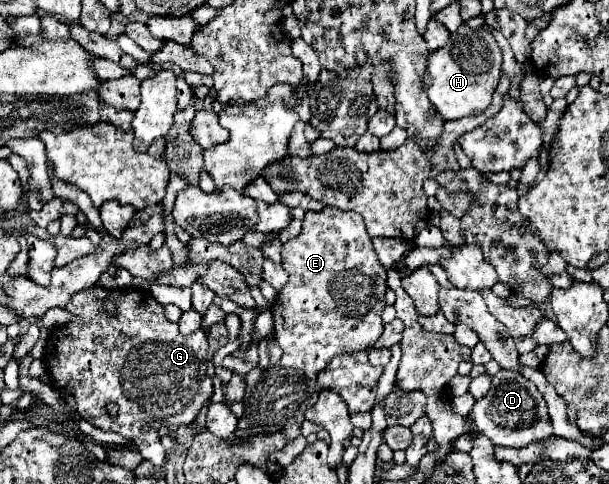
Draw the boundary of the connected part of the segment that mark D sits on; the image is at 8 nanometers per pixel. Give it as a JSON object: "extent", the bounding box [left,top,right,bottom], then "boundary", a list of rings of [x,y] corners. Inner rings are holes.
{"extent":[471,369,553,449],"boundary":[[[505,369],[493,375],[491,379],[493,383],[489,395],[477,401],[471,411],[471,417],[483,435],[487,435],[495,445],[513,447],[513,449],[527,447],[537,439],[553,435],[553,425],[547,413],[545,399],[541,397],[533,381],[525,379],[517,371],[505,371]]]}

